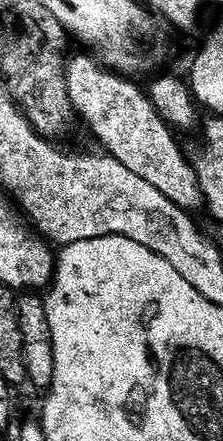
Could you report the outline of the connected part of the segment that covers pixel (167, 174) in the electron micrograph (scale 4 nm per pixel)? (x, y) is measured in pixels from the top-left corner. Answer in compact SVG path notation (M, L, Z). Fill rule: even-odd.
M91 55L76 56L70 62L65 63L65 78L67 80L67 92L70 94L73 111L88 124L93 134L103 148L114 159L126 166L132 174L149 182L156 190L174 202L179 208L187 212L203 207L203 196L200 183L193 163L181 154L177 144L174 142L173 131L163 121L156 111L149 97L134 84L135 81L114 73L102 67Z

